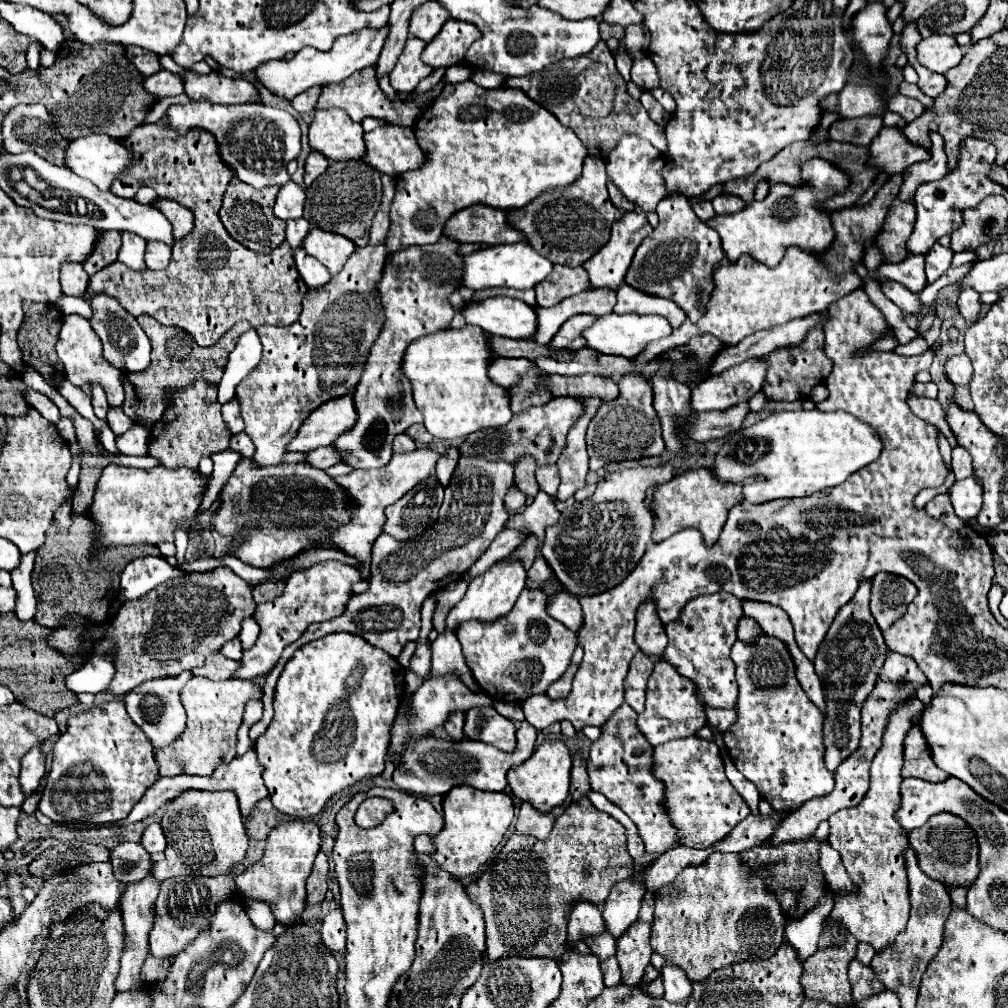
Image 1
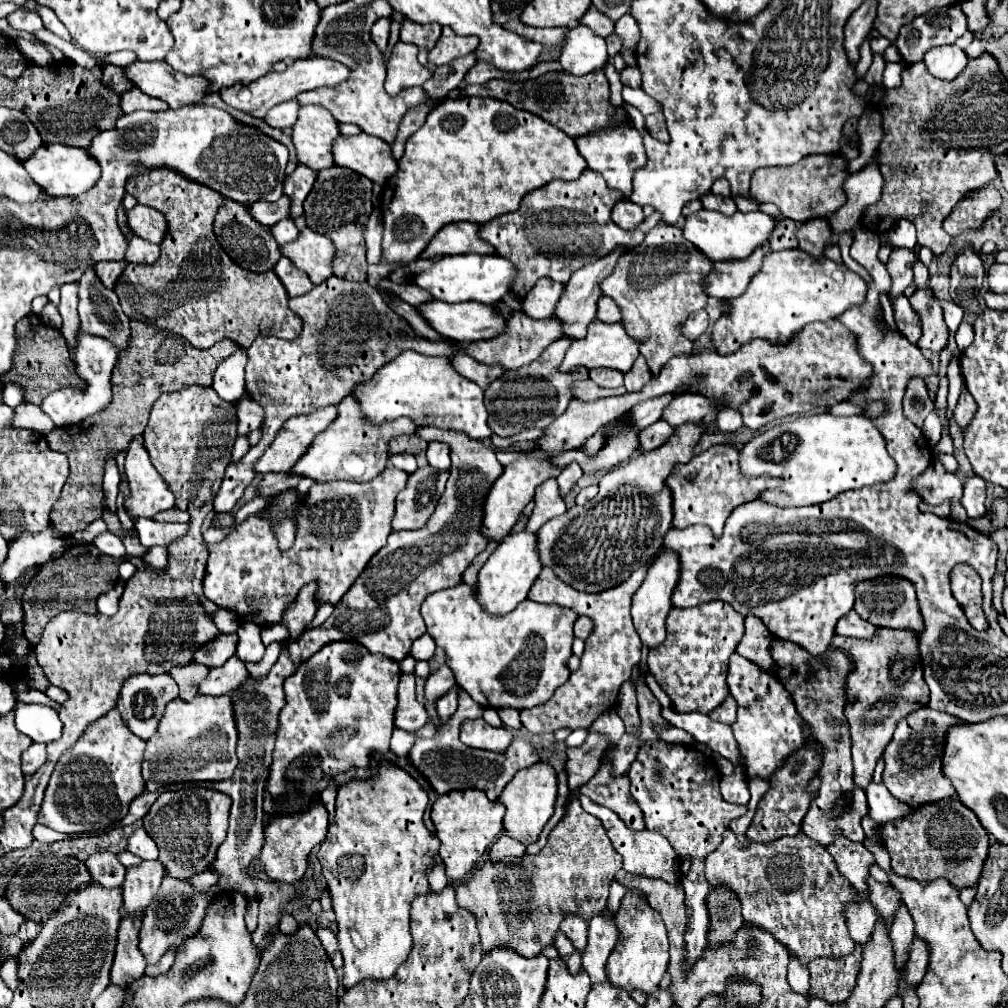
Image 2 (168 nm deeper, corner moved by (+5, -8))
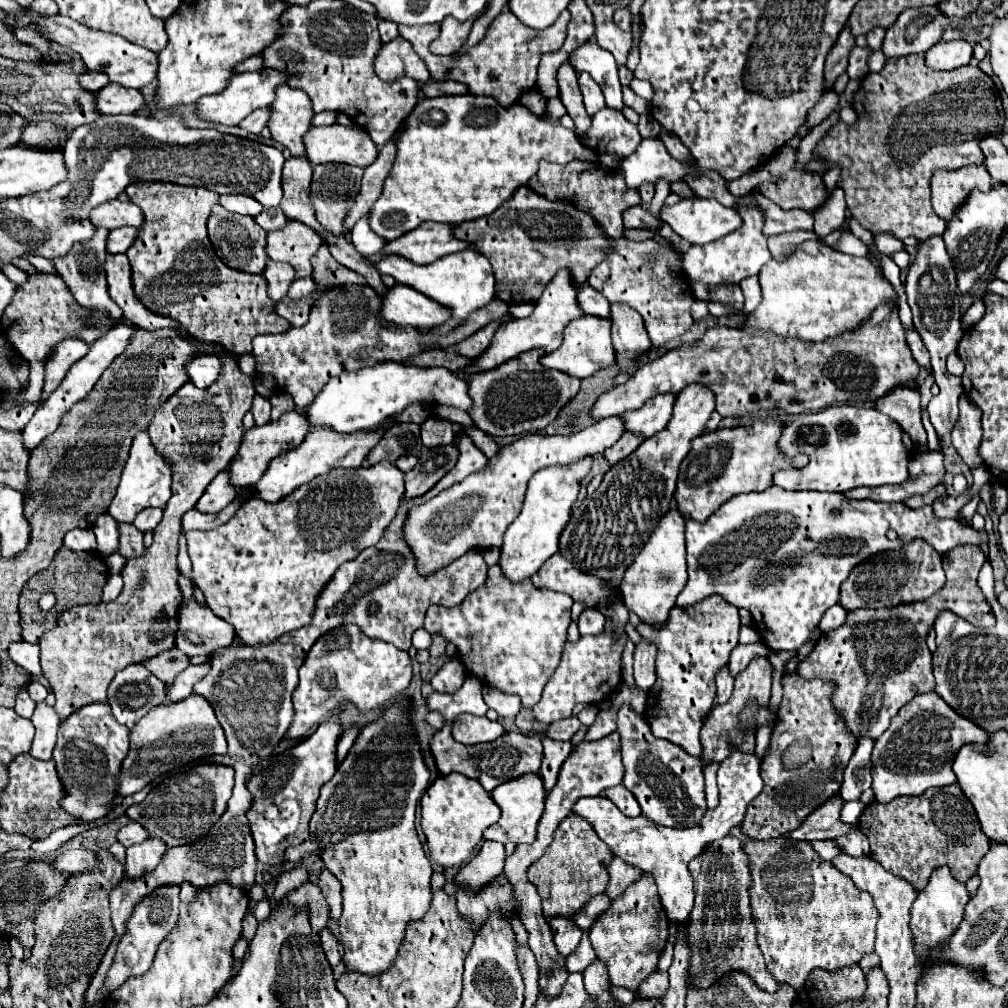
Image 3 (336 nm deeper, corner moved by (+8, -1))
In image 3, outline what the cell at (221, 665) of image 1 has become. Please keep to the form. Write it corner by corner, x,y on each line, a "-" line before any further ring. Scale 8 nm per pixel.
169,649
169,653
159,653
157,657
145,661
147,669
157,675
163,683
171,685
175,681
175,677
185,671
191,663
189,657
185,653
181,653
179,649

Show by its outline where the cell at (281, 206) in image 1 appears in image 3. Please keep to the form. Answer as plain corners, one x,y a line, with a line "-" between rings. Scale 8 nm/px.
221,195
219,203
233,213
241,213
241,215
251,215
255,217
257,213
263,211
263,205
251,197
251,195

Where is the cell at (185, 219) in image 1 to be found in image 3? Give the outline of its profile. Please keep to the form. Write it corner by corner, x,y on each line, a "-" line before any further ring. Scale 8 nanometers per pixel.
115,199
93,209
91,221
97,227
105,227
105,229
117,229
117,227
141,229
145,223
145,215
135,203
121,203
119,199

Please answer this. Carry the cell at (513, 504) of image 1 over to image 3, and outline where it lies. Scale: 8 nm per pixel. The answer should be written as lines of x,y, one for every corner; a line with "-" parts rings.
613,415
569,437
539,433
519,435
513,443
501,447
501,451
489,459
489,465
485,469
469,475
465,481
411,509
409,521
405,525
405,539
409,545
413,545
421,573
431,573
433,569
439,569
441,565
461,557
469,549
483,551
489,547
499,547
505,529
521,511
527,483
537,471
553,465
573,465
581,457
603,453
623,433
625,421

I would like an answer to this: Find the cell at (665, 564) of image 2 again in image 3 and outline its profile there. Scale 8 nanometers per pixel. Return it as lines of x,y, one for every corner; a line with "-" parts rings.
673,511
661,525
657,527
657,533
649,539
649,545
637,555
637,561
627,569
623,581
621,581
621,593
623,601
643,623
655,625
669,617
671,607
675,605
675,599
679,591
685,587
687,581
687,565
685,565
685,519

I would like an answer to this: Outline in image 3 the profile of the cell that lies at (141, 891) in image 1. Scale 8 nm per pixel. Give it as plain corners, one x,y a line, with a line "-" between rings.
151,837
149,841
143,841
141,845
129,847
127,863
125,863
125,877
139,879
151,873
157,867
157,863
163,859
165,851
167,851
167,845
163,841
157,841
157,837

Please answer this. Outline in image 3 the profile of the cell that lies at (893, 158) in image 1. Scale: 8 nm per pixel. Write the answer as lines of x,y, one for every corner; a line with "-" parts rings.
835,187
829,201
825,205
821,205
815,213
815,233
823,239
825,235
829,235
831,231
839,229
845,221
845,197
843,197
843,189

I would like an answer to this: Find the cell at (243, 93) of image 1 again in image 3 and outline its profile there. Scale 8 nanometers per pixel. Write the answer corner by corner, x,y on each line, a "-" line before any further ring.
25,9
25,15
21,19
15,19
11,15
7,15
7,17
9,17
9,27
21,27
21,25
27,25
27,23
39,23
45,29
45,33
51,33
55,43
63,45
69,51
79,53
89,71
103,71
103,73
109,75
109,79
113,83
119,83
119,85
125,85
125,87
133,87
133,89
143,89
145,85
149,85
151,81
157,79
157,67
159,67
157,53
153,53
153,51
149,51
145,47
133,45
133,43
125,41
123,37
85,29
83,25
77,25
77,21
73,21
69,17
61,17
61,15
37,17
37,13
29,13
29,9

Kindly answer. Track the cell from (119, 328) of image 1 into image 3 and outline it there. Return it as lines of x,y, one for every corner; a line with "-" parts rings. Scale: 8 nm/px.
97,229
97,233
89,241
85,241
85,245
75,245
69,251
69,257
63,257
63,261
57,261
55,269
57,269
57,273
61,273
61,279
69,285
69,291
73,293
75,301
81,307
89,307
91,311
101,311
111,321
121,321
123,311
109,297
107,281
105,281
105,269
103,269
105,255
107,255
107,249
105,249
107,235
109,235
109,229

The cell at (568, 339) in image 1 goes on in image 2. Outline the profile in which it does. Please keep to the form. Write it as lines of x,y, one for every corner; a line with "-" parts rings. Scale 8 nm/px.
560,338
552,342
540,354
540,360
518,370
506,370
486,388
484,404
488,408
488,426
492,428
492,432
496,432
498,436
512,436
526,428
546,428
568,408
570,400
574,398
572,396
574,382
588,378
586,368
568,374
558,372
558,366
564,360
564,354
570,344
572,344
570,338

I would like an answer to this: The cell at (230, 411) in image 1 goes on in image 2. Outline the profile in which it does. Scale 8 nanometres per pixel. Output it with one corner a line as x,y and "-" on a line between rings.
242,398
238,400
236,408
238,408
238,434
248,434
260,428
260,424
264,422
264,408
260,408
260,404
254,404
254,400

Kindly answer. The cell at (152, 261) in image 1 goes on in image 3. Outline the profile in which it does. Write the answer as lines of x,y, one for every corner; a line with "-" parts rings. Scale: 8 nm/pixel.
121,227
121,229
113,229
109,233
109,241
107,241
107,251
109,253
125,253
135,241
137,241
137,229
133,227

